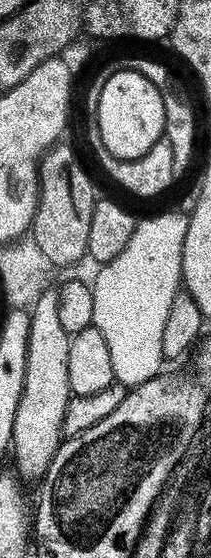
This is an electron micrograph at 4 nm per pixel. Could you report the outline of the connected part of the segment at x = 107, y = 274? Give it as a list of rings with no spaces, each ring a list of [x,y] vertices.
[[[160,213],[145,221],[137,220],[130,243],[122,247],[122,255],[103,262],[96,281],[91,282],[94,295],[92,324],[106,338],[116,381],[125,387],[146,383],[161,372],[160,344],[170,300],[168,273],[179,275],[182,271],[187,230],[188,217],[185,214]]]

